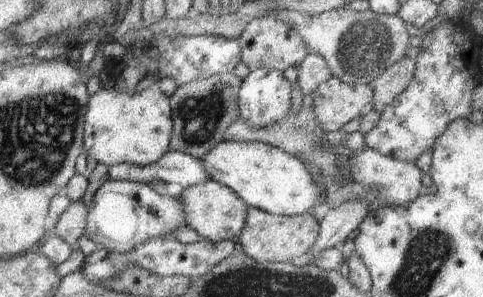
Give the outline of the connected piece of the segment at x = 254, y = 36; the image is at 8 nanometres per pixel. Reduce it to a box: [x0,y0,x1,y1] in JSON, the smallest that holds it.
[238,16,306,72]

